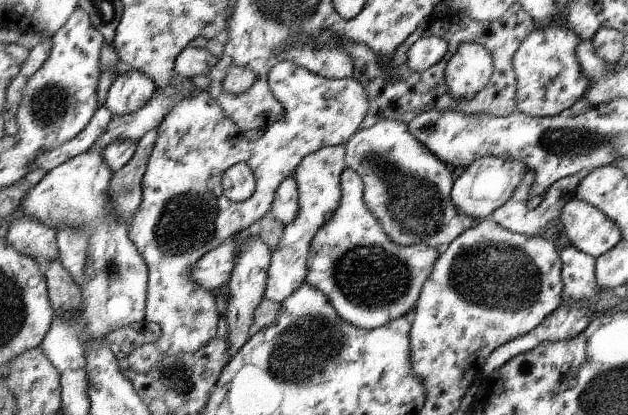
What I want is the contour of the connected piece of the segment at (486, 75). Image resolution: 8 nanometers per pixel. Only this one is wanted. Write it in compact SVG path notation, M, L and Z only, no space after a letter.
M477 42L462 43L447 62L444 80L449 95L456 100L471 100L494 73L490 51Z

